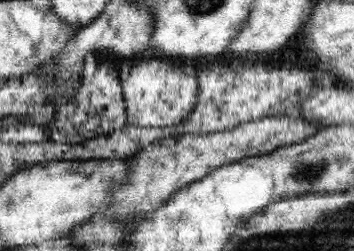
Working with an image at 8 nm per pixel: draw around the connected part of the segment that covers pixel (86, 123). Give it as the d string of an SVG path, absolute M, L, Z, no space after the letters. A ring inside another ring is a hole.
M99 59L96 60L95 72L91 80L83 80L73 96L71 115L55 114L51 120L44 125L46 138L53 142L65 144L81 144L89 138L95 138L99 134L107 134L119 126L128 123L124 90L122 89L120 63ZM65 126L67 130L61 130Z

